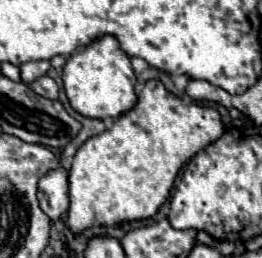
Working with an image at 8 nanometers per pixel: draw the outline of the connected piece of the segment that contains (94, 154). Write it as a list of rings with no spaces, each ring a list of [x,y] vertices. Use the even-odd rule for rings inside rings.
[[[148,81],[138,91],[136,105],[122,113],[112,129],[90,137],[74,155],[68,171],[70,207],[66,227],[80,235],[92,227],[114,227],[156,215],[168,199],[174,177],[186,161],[224,133],[218,111],[198,103],[184,105],[160,81]]]

